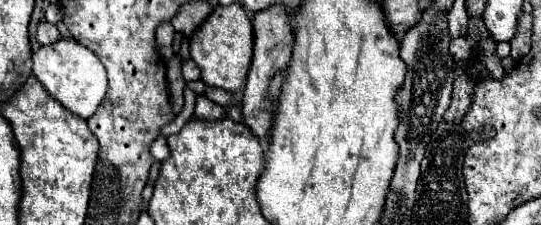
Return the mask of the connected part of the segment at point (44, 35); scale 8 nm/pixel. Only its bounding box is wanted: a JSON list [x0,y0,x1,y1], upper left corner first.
[37,21,61,45]

